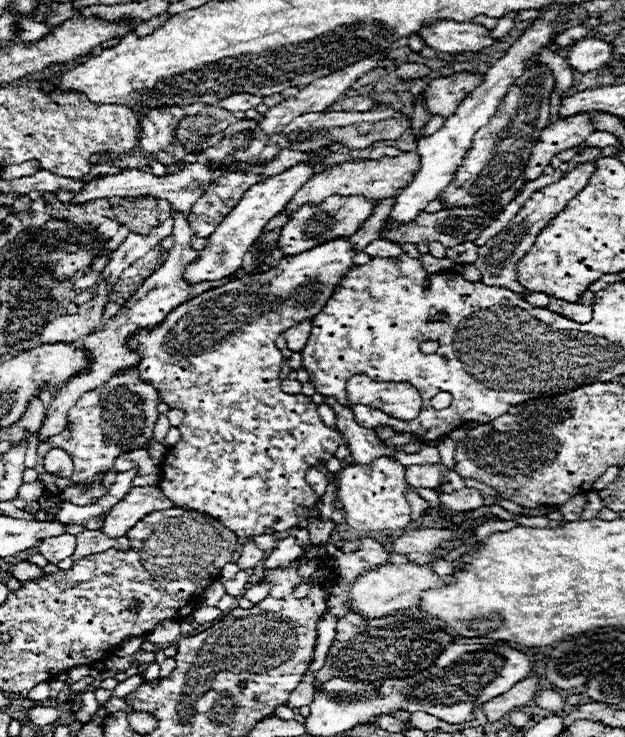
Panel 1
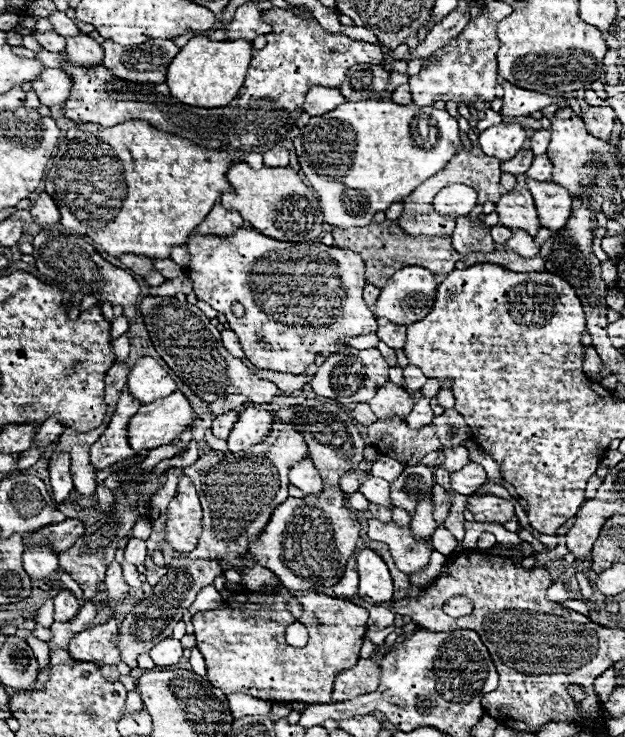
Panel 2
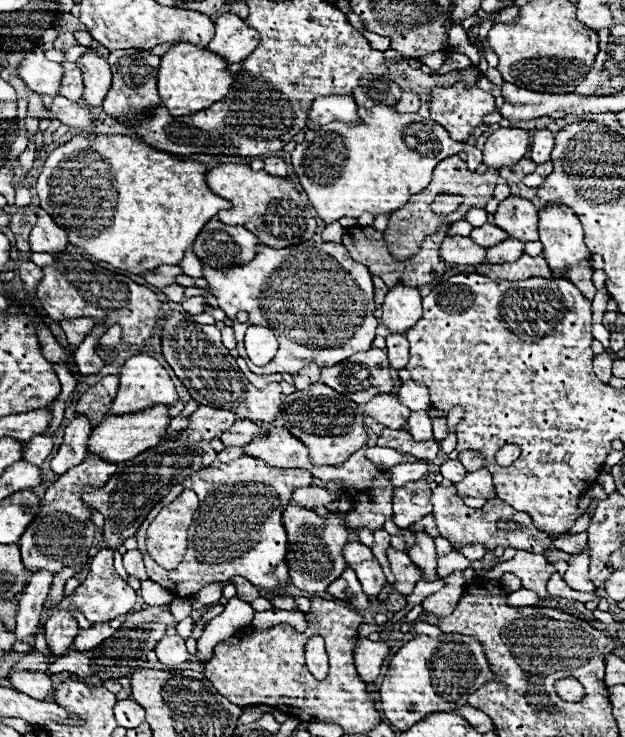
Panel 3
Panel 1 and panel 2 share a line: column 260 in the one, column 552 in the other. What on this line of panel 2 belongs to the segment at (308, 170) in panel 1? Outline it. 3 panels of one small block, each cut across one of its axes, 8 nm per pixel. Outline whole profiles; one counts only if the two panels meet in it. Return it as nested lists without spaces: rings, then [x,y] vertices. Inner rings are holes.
[[[526,174],[522,178],[534,196],[542,226],[550,228],[552,232],[558,232],[560,228],[564,228],[572,214],[572,210],[570,210],[572,198],[568,196],[568,190],[560,188],[560,184],[538,182],[534,178],[528,178]]]

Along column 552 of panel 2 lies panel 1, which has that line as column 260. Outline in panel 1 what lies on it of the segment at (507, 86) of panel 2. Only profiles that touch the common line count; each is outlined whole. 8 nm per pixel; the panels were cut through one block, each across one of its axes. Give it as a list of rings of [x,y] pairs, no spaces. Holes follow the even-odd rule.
[[[234,94],[234,96],[228,96],[226,100],[222,100],[222,106],[230,112],[244,112],[244,110],[256,108],[258,104],[262,104],[262,98],[254,96],[254,94]]]

